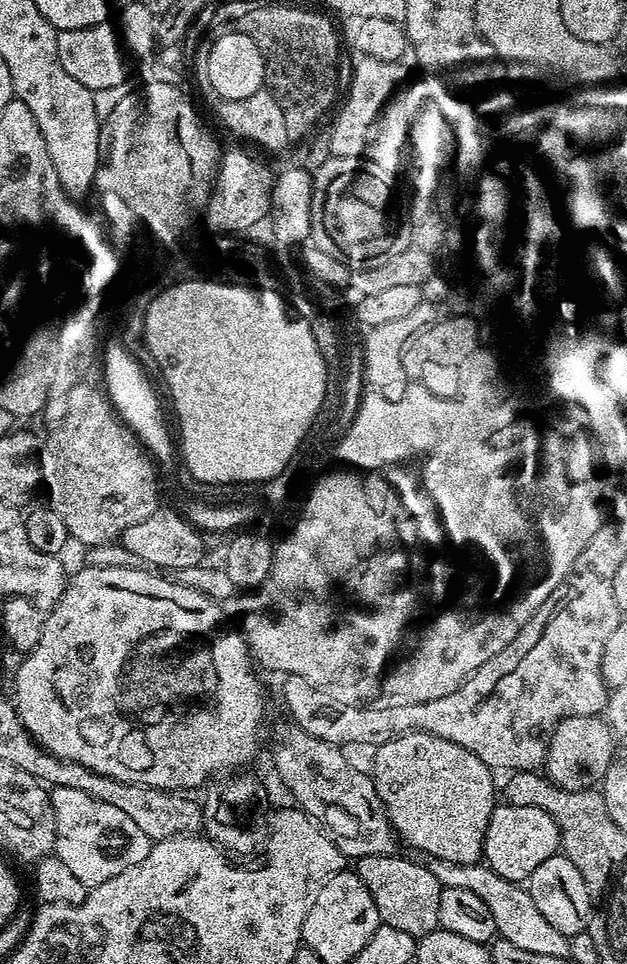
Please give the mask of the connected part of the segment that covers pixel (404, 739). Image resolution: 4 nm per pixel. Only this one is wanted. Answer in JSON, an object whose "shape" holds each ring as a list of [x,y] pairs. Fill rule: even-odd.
{"shape":[[[427,730],[427,732],[408,732],[405,736],[404,733],[397,734],[390,742],[375,745],[374,752],[376,752],[376,757],[372,760],[370,772],[376,782],[376,789],[380,795],[380,803],[386,809],[386,816],[392,819],[392,824],[396,827],[394,829],[395,835],[403,843],[405,840],[414,851],[421,852],[424,856],[433,856],[431,858],[433,861],[443,861],[446,864],[458,865],[480,864],[484,855],[484,839],[488,837],[490,825],[494,820],[492,818],[492,810],[494,808],[493,769],[484,764],[482,758],[473,754],[470,750],[456,745],[452,741],[448,741],[446,737],[436,735],[432,730]]]}

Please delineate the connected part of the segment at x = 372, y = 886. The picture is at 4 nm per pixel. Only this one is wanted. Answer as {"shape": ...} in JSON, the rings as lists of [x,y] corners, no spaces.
{"shape":[[[368,854],[357,866],[359,883],[367,886],[380,911],[381,921],[389,928],[421,938],[427,932],[435,933],[440,928],[440,898],[442,885],[432,873],[427,863],[415,864],[412,860],[403,860],[400,854],[382,856]]]}

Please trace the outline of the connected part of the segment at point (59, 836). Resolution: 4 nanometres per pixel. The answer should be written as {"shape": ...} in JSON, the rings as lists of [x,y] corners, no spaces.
{"shape":[[[53,787],[50,792],[56,819],[56,847],[60,860],[70,866],[70,874],[91,890],[99,884],[138,866],[152,850],[152,841],[123,810],[110,806],[83,790]]]}

